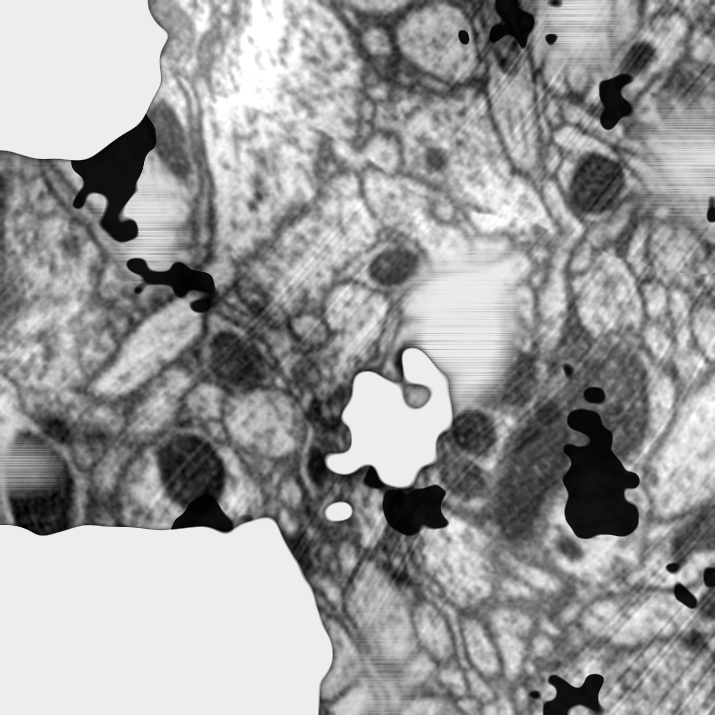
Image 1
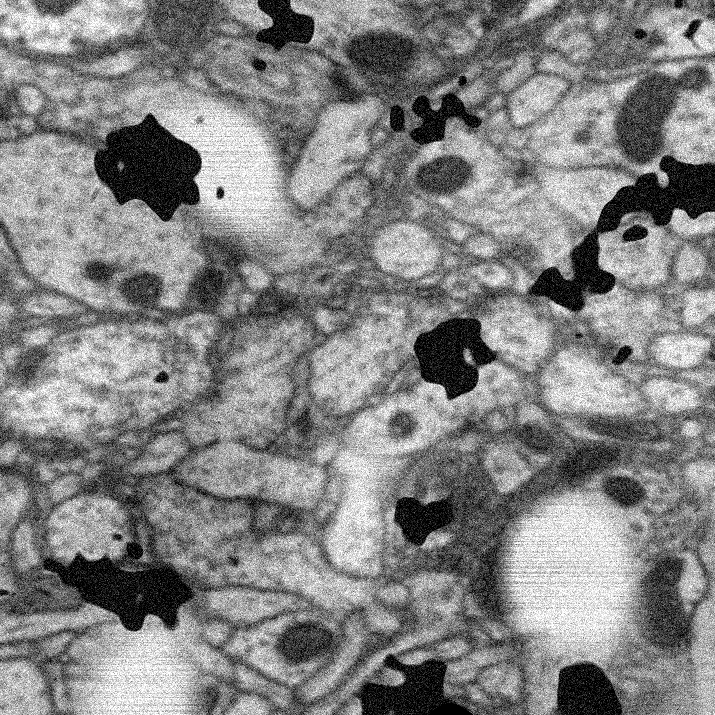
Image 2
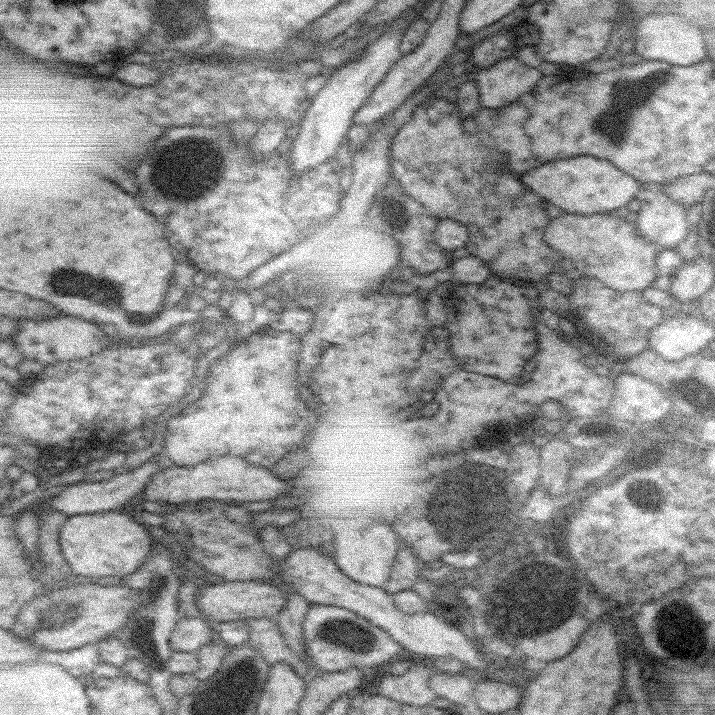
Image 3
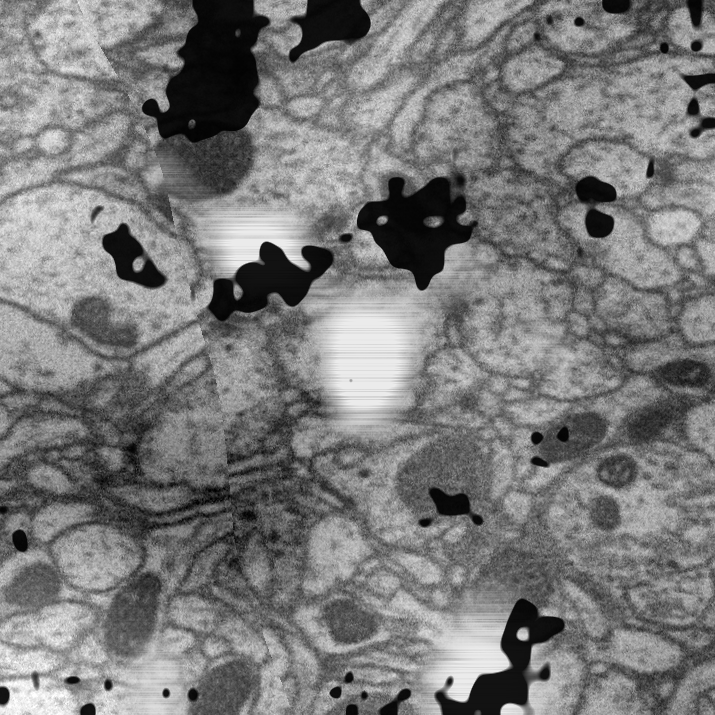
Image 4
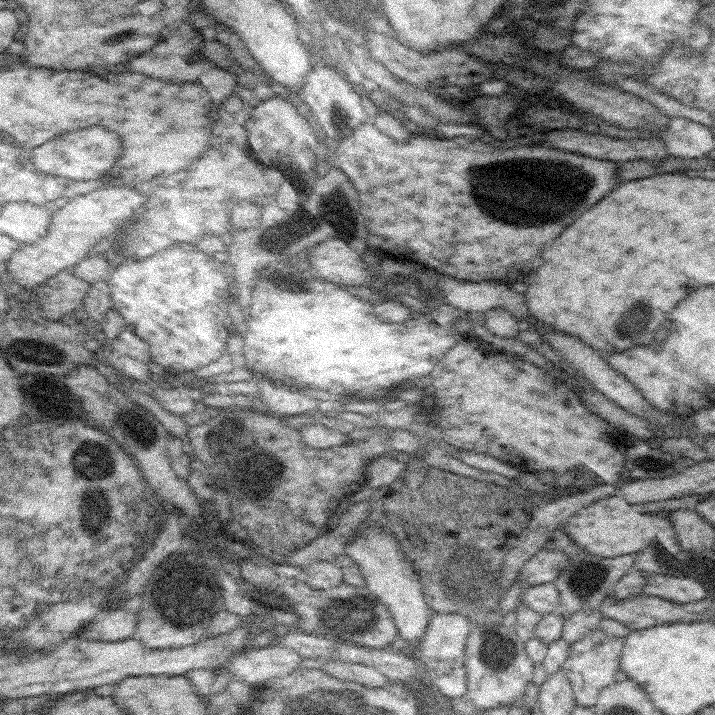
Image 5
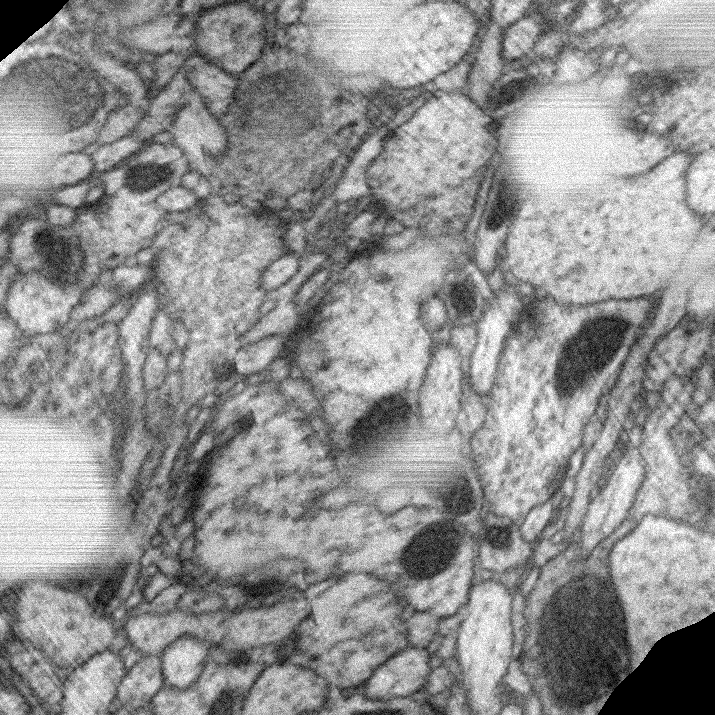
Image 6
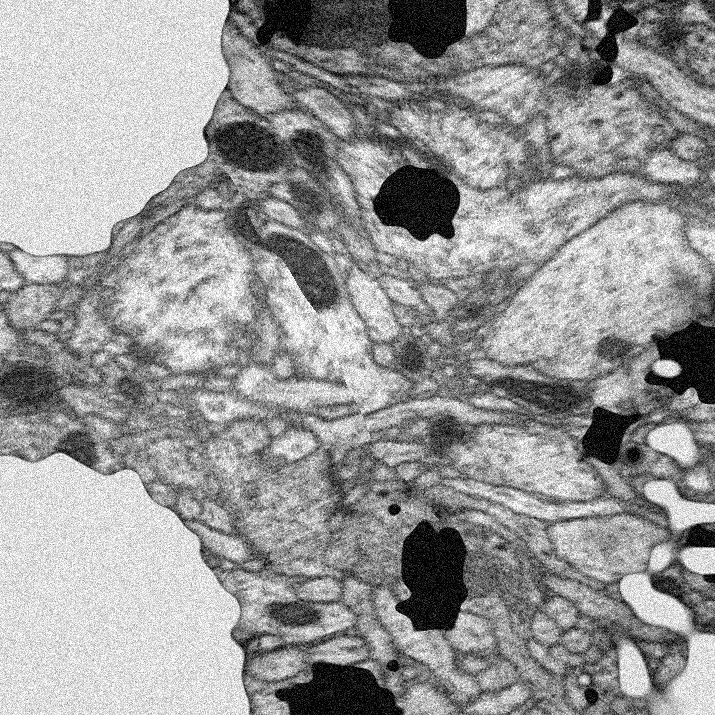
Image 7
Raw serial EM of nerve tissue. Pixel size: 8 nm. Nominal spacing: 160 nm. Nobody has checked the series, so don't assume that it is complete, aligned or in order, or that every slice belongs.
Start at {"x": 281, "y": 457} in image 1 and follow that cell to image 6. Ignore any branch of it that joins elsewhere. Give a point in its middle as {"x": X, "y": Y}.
{"x": 439, "y": 401}

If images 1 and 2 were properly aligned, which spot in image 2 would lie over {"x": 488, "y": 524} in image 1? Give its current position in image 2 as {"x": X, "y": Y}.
{"x": 581, "y": 441}

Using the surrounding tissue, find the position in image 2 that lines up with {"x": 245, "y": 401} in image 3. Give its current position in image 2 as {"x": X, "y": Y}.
{"x": 248, "y": 391}

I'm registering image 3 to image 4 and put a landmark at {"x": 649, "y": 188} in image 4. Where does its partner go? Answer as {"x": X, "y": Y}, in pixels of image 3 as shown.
{"x": 634, "y": 200}

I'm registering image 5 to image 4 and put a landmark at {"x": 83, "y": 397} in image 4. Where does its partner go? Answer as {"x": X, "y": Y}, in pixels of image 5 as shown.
{"x": 664, "y": 394}

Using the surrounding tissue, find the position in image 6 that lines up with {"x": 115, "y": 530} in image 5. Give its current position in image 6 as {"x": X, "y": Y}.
{"x": 67, "y": 392}

